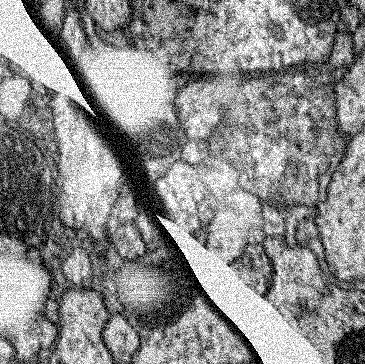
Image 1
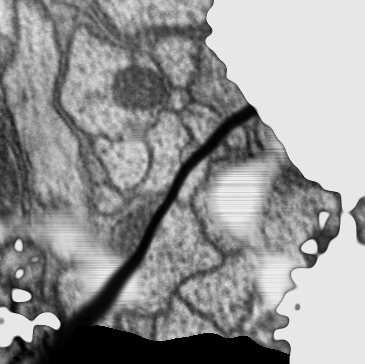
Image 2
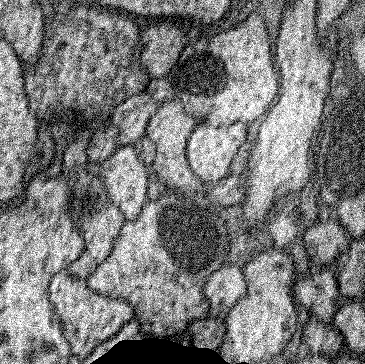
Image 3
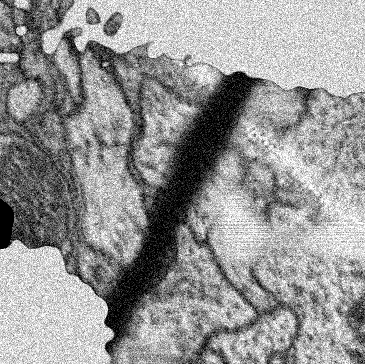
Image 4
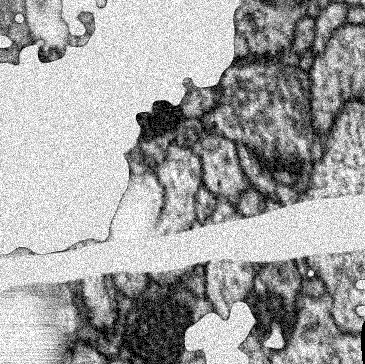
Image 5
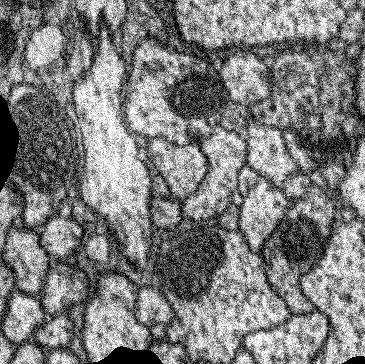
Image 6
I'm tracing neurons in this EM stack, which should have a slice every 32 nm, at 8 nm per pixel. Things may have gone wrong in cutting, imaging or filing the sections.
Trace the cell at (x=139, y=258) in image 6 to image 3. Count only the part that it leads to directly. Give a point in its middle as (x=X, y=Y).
(x=278, y=164)

